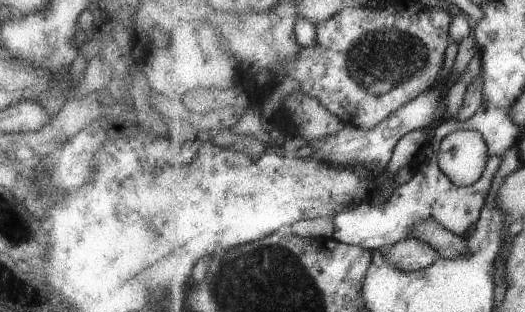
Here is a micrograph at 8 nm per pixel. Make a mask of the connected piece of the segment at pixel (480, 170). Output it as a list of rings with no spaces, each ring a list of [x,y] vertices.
[[[461,130],[451,134],[444,142],[440,164],[457,186],[476,184],[487,171],[490,147],[475,130]]]

